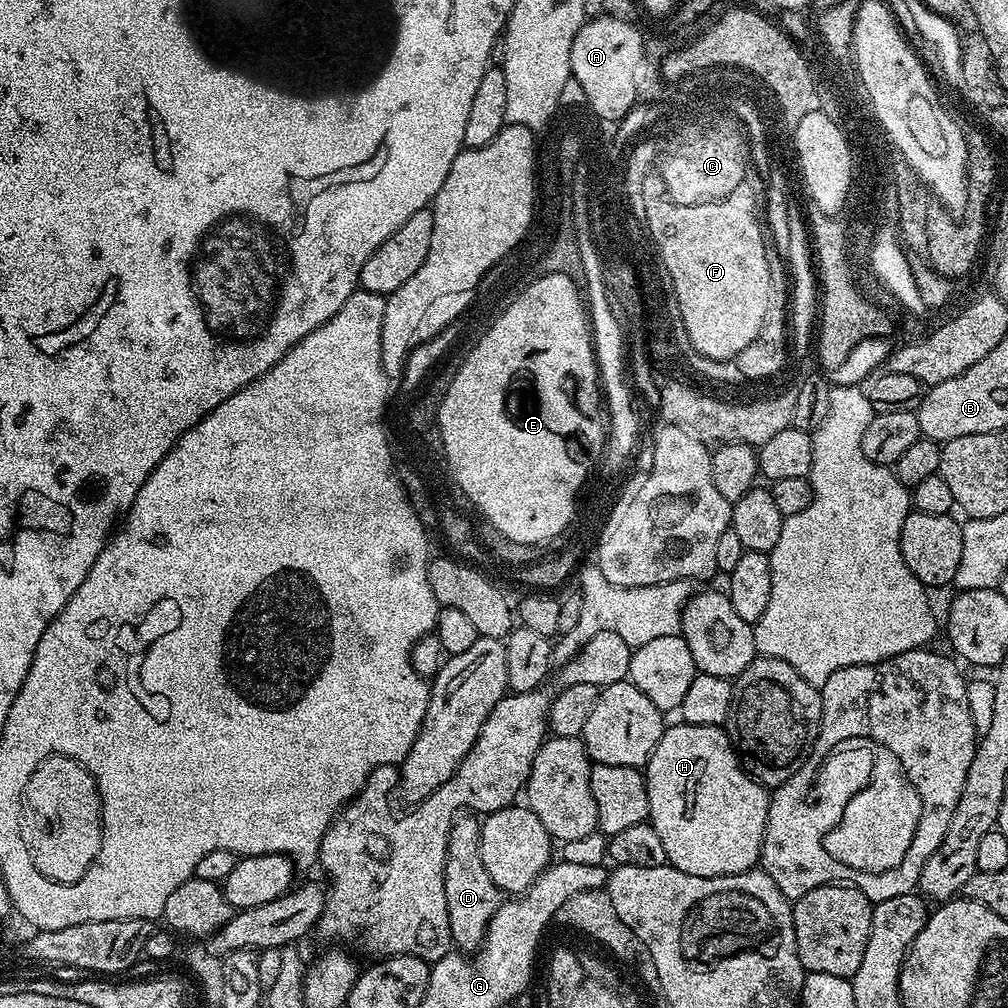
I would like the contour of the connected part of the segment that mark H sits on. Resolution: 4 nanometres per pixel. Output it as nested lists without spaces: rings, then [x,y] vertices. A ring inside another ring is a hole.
[[[669,723],[646,765],[648,820],[658,830],[662,847],[672,867],[698,878],[753,871],[760,864],[760,847],[768,817],[769,793],[759,780],[753,780],[732,746],[732,738],[720,726]]]

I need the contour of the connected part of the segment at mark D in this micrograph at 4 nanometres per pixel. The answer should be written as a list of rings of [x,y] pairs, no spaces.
[[[461,814],[452,821],[448,831],[446,846],[446,914],[450,914],[450,934],[452,943],[460,950],[475,950],[484,940],[490,918],[502,902],[502,893],[498,886],[486,874],[486,865],[482,863],[480,853],[481,821],[472,814]]]

